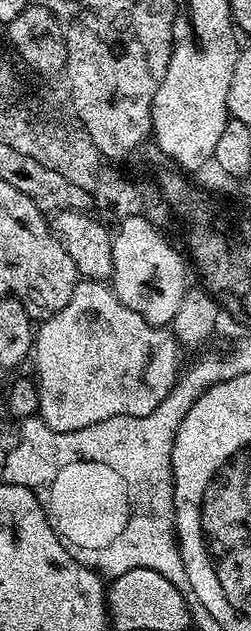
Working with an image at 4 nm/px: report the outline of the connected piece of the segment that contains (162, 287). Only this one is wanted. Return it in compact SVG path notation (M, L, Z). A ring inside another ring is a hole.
M148 219L129 220L126 227L129 233L124 229L115 230L112 238L114 267L110 288L122 303L126 303L126 307L138 311L142 319L152 325L171 326L174 315L178 315L178 307L182 307L182 299L190 288L190 269L186 264L185 254L180 254Z

